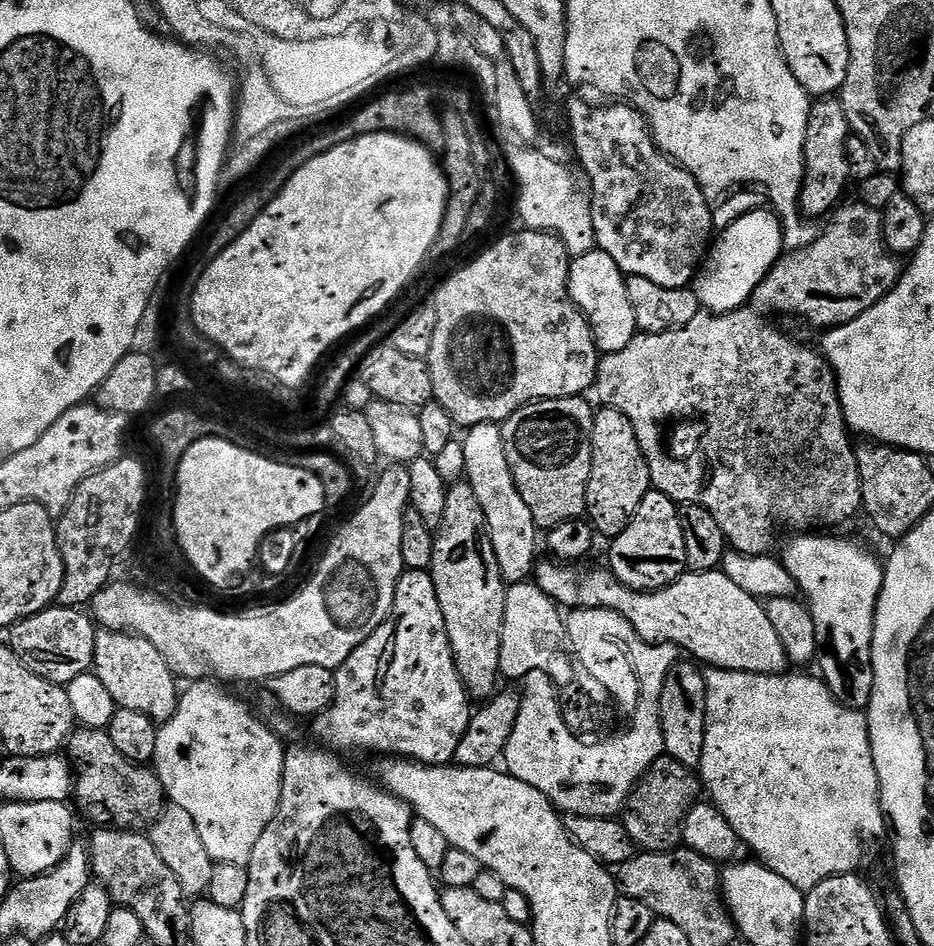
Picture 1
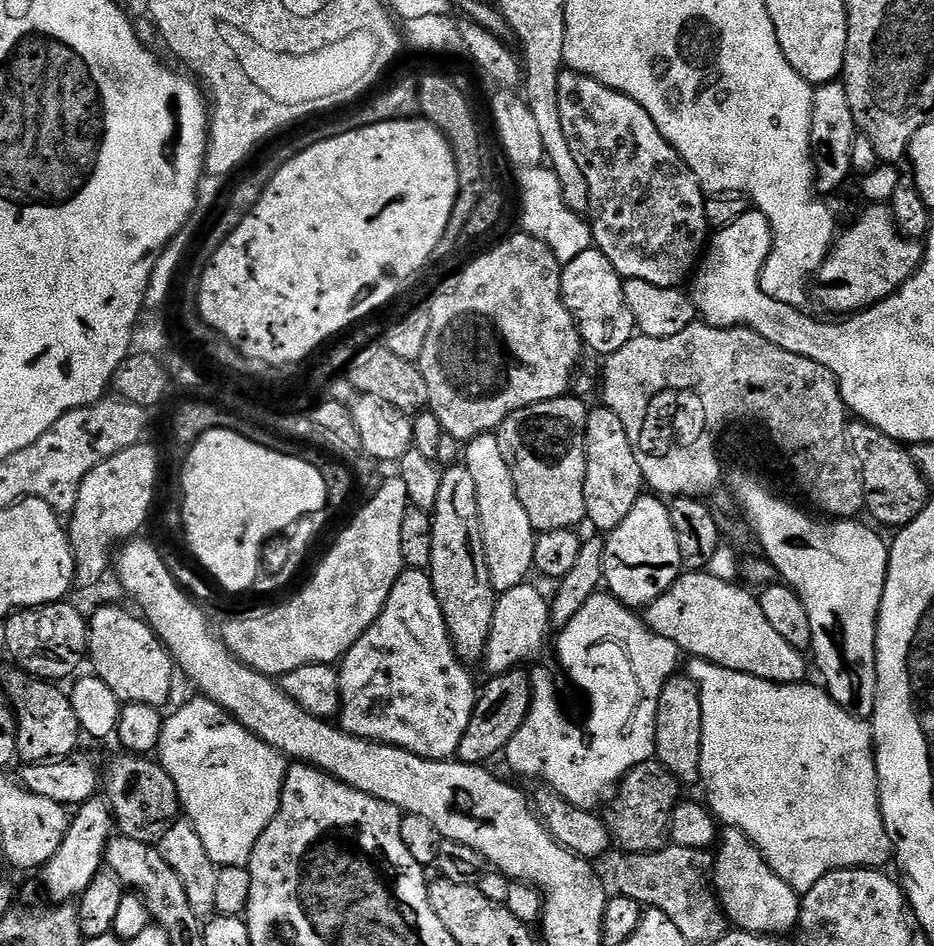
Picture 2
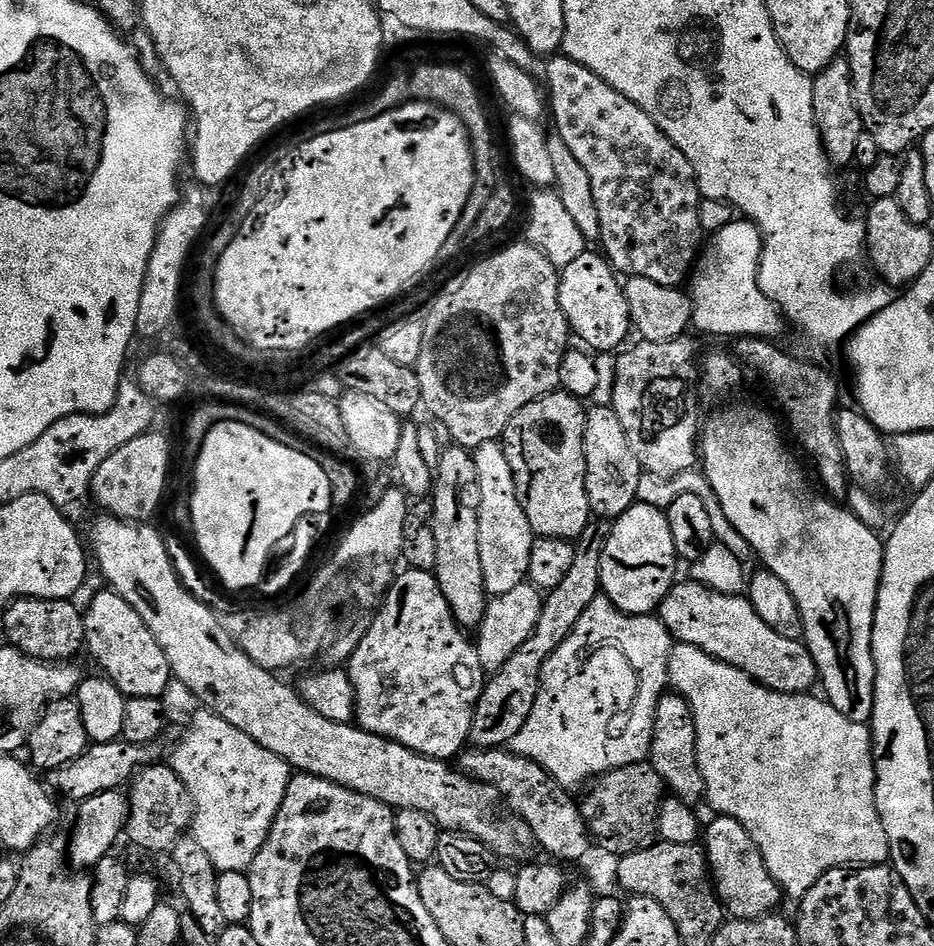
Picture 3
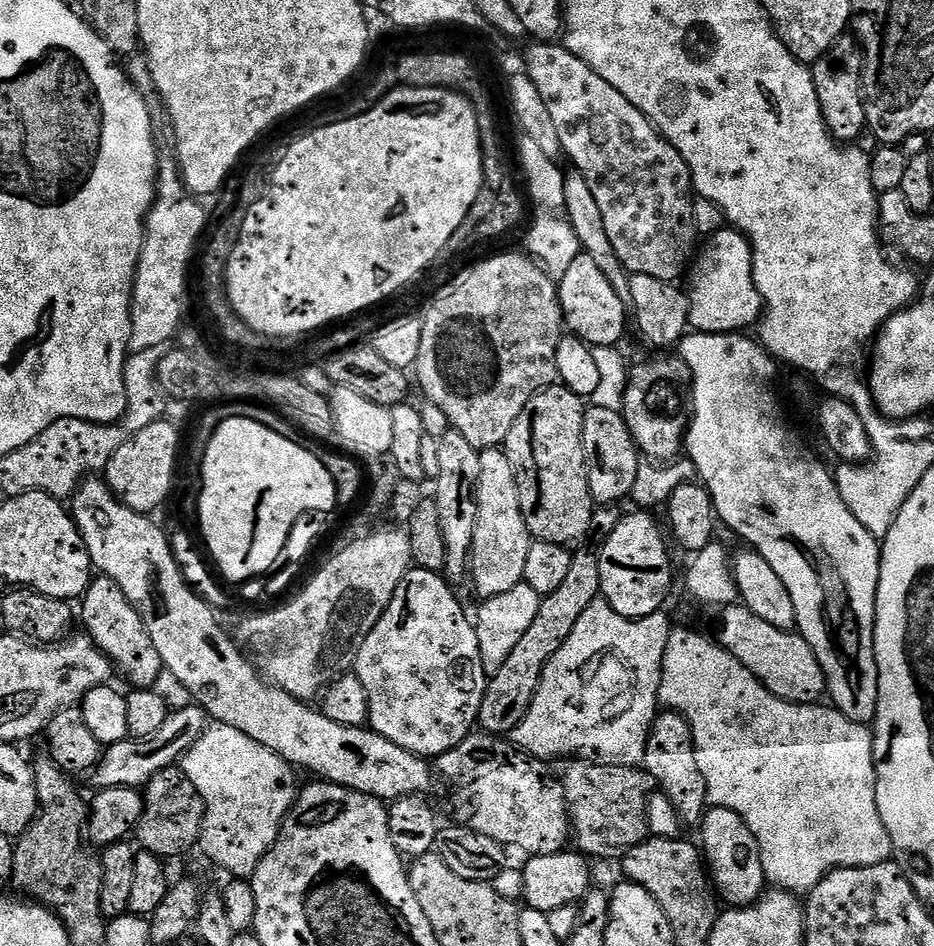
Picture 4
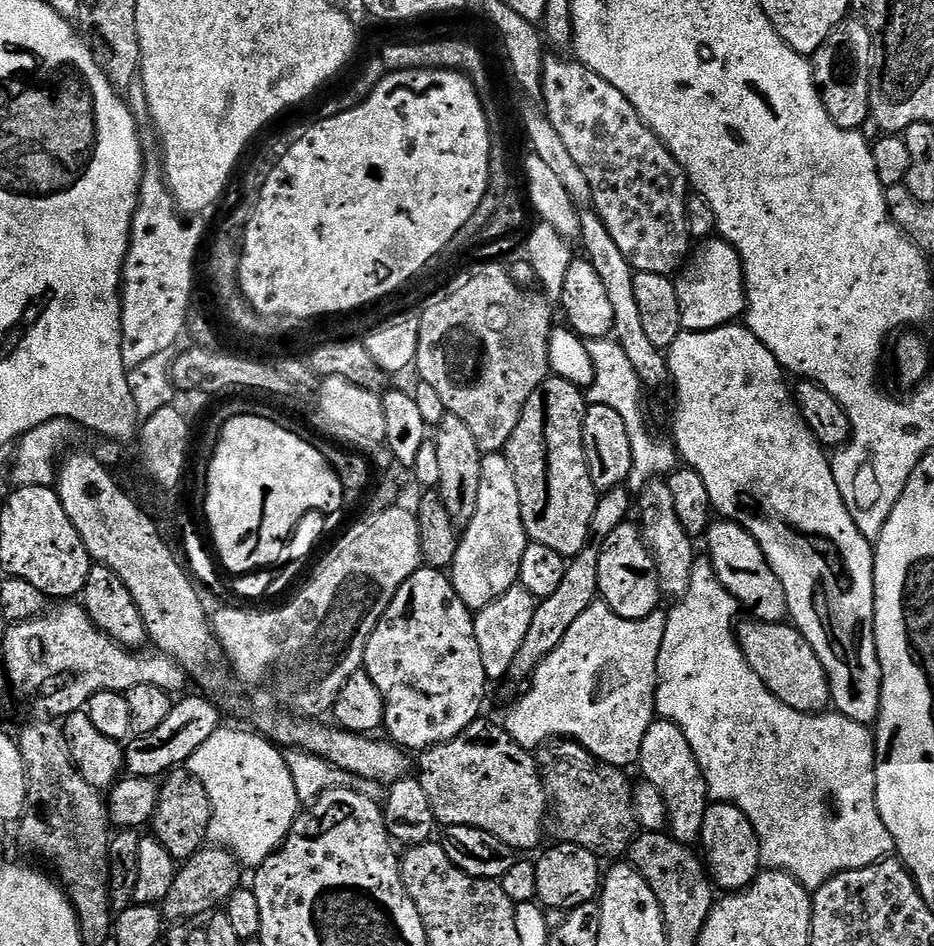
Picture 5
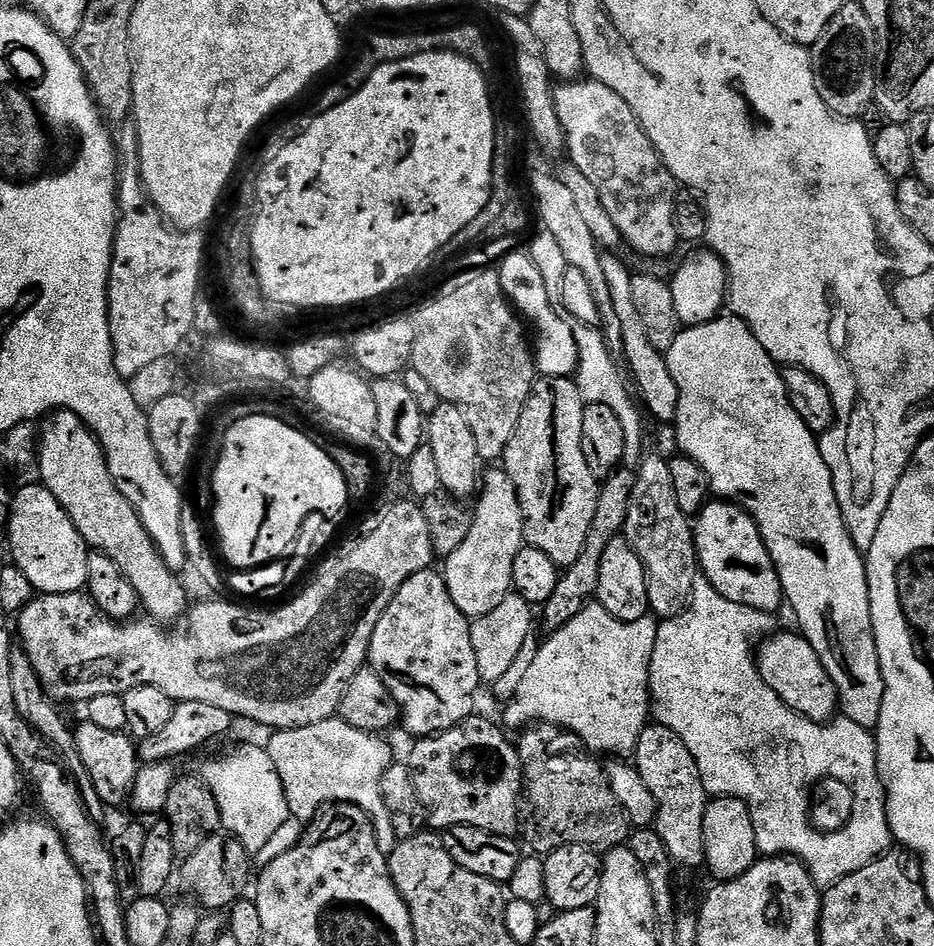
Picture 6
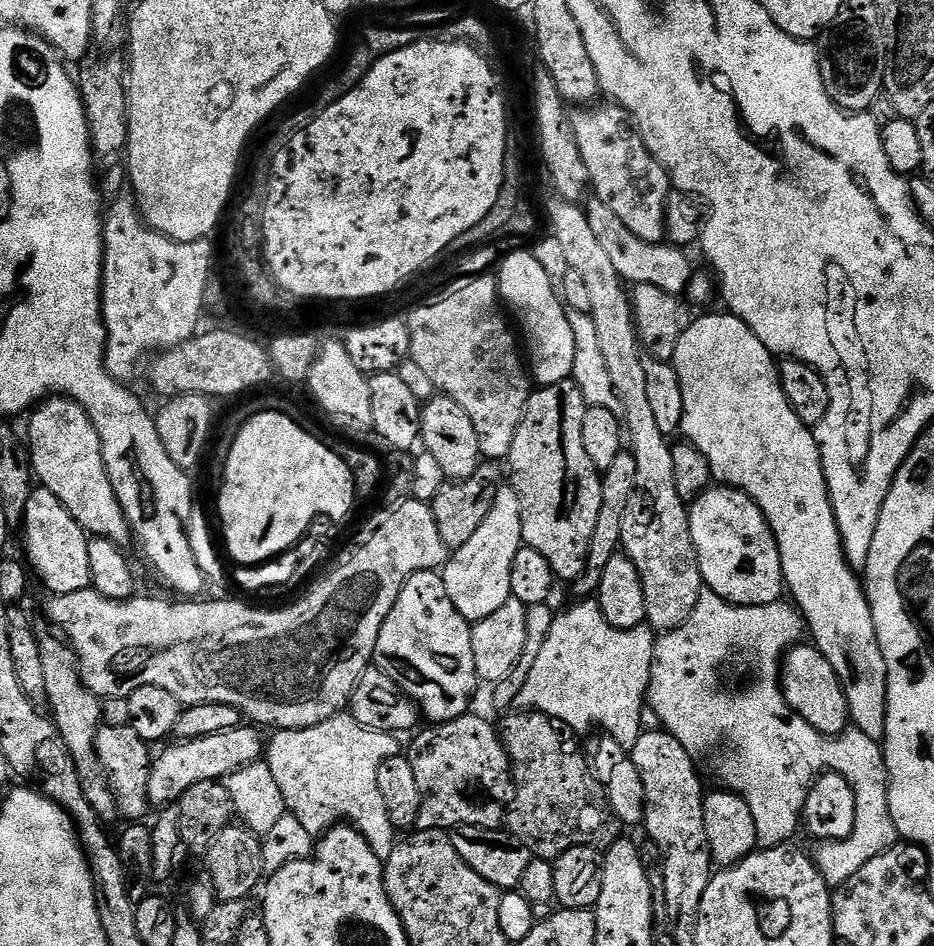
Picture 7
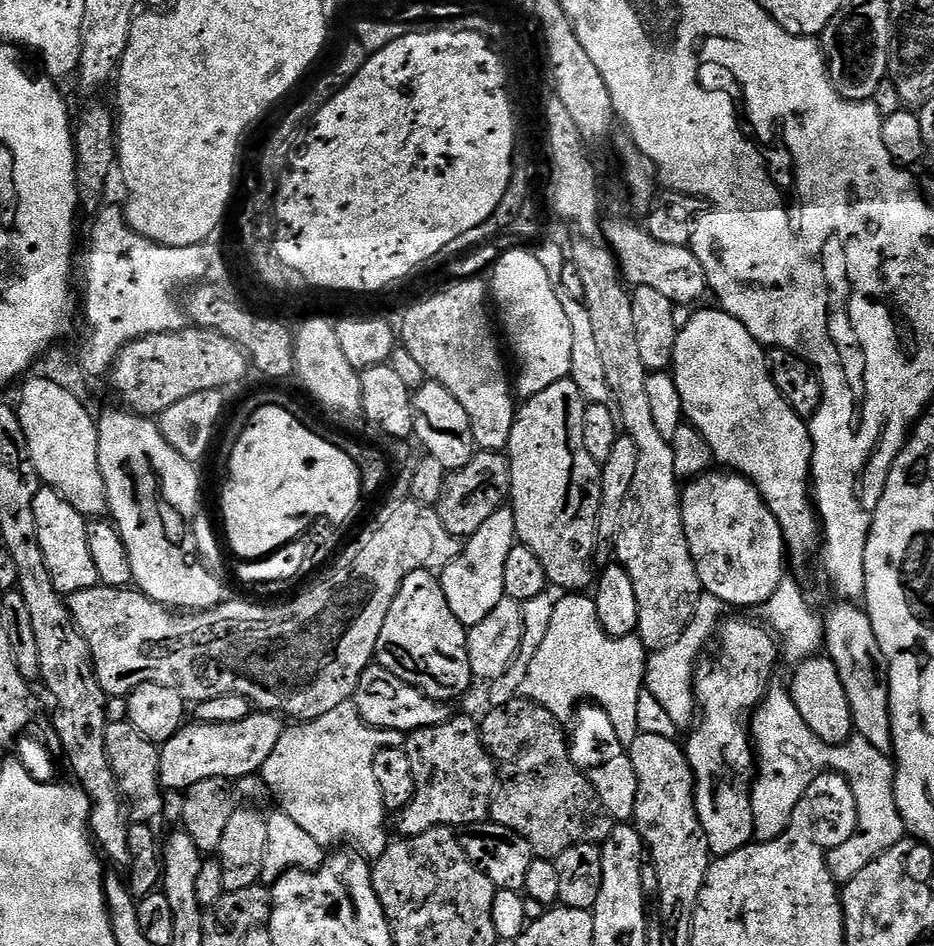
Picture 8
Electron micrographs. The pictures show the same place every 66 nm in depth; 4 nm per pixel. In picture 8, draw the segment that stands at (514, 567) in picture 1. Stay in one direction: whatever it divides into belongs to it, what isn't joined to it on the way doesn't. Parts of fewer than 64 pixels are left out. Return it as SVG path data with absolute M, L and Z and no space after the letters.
M505 506L494 510L482 526L472 536L467 537L461 554L454 558L439 573L442 591L446 594L446 602L450 602L450 610L454 610L454 618L462 622L465 628L473 628L498 602L505 600L504 575L506 558L510 550L518 543L516 527L514 526L514 514L511 507Z

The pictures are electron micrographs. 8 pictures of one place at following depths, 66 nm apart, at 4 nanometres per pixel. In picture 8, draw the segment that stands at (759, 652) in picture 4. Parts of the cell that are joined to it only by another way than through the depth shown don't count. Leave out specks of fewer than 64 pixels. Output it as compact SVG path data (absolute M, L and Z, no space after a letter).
M817 654L801 660L795 665L794 672L796 677L790 680L790 687L794 706L798 706L798 714L802 714L802 722L806 722L806 726L810 726L810 730L814 730L814 734L822 738L822 742L848 744L854 736L850 698L846 698L846 686L842 686L836 663L826 654Z

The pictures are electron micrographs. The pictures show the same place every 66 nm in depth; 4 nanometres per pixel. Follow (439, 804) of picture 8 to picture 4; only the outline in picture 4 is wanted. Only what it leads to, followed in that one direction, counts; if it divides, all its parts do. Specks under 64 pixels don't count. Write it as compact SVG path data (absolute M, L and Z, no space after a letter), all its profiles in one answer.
M476 730L461 744L454 746L454 750L446 750L446 754L435 757L434 768L439 779L441 776L452 787L457 806L468 808L469 814L476 816L474 826L482 834L490 834L490 838L494 838L509 849L521 848L528 856L554 854L563 852L569 847L572 823L568 817L564 785L557 777L556 780L552 777L552 772L548 769L551 767L537 756L520 751L507 739Z

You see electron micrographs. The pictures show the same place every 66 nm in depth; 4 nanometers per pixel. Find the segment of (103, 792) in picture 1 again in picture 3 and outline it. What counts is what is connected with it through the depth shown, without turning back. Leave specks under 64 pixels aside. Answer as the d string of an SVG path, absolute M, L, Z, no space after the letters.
M161 762L150 768L142 768L130 781L130 789L127 793L130 811L128 814L127 839L132 839L144 852L171 853L178 841L185 839L186 833L191 829L192 819L196 813L194 802L190 798L190 790L186 790L186 782L178 778L178 774L167 763Z

